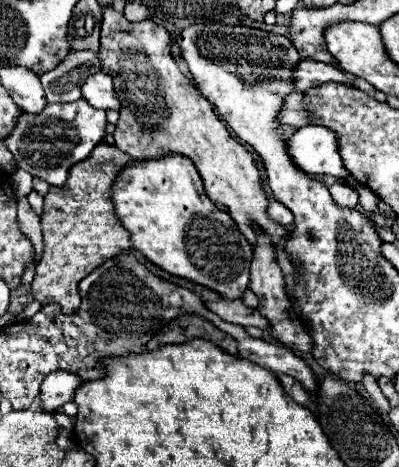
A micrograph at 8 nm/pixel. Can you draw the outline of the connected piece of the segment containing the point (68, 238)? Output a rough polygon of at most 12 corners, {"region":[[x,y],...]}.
{"region":[[102,141],[50,187],[30,289],[64,315],[78,283],[132,249],[110,185],[130,157]]}

